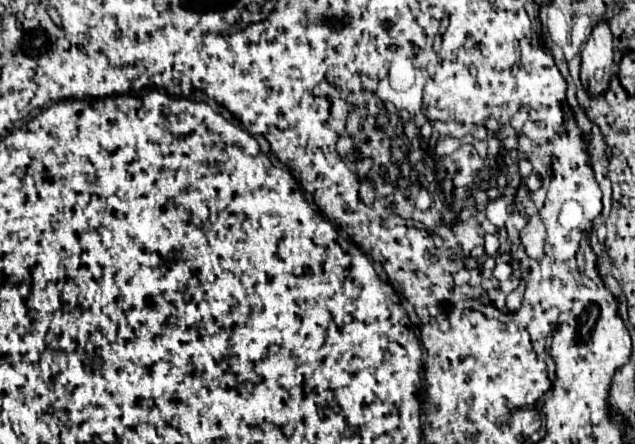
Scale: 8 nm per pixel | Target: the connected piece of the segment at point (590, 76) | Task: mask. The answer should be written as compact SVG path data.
M599 22L581 50L581 82L591 94L603 92L613 74L613 44L607 22Z

